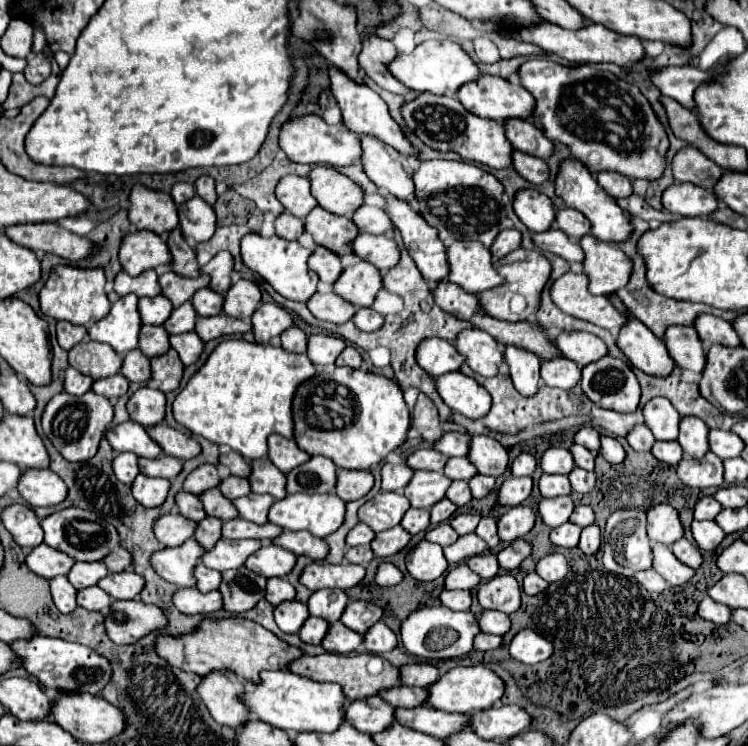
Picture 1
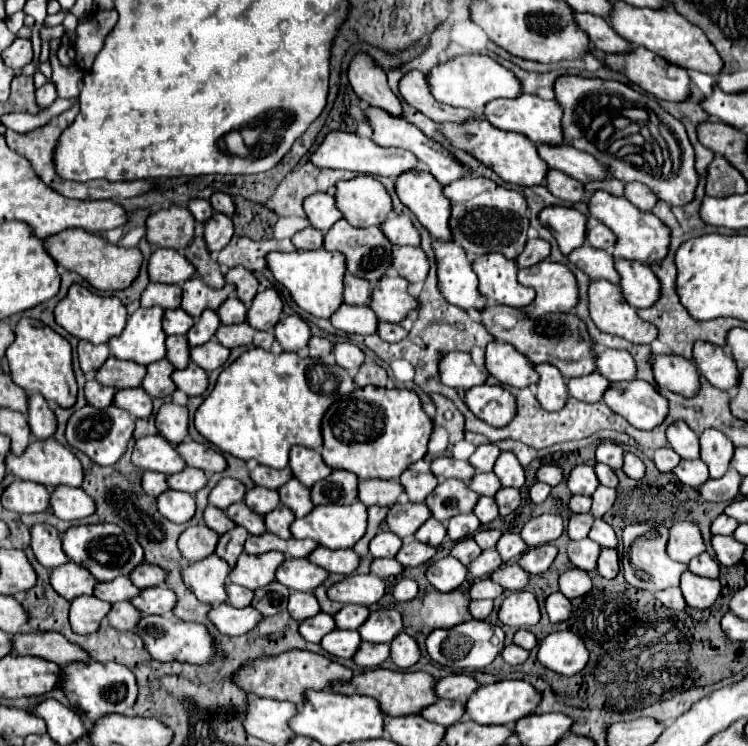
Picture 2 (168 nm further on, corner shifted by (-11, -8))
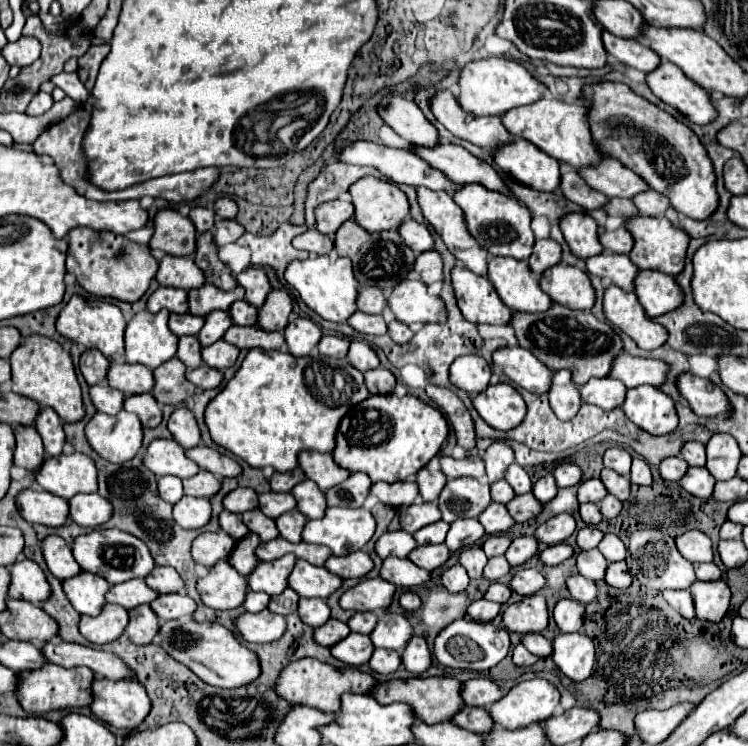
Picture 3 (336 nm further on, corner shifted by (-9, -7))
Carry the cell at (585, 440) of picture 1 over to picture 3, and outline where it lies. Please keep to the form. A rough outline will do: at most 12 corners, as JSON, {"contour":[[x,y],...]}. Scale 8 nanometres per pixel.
{"contour":[[622,447],[604,453],[604,467],[628,475],[632,455]]}

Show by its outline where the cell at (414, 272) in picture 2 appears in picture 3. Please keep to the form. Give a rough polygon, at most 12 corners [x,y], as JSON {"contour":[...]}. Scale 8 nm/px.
{"contour":[[434,249],[416,257],[414,271],[438,296],[443,284],[443,261]]}

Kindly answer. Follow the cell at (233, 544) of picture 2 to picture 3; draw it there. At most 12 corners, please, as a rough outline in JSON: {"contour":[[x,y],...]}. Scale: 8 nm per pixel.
{"contour":[[248,533],[236,541],[230,563],[238,573],[248,575],[256,567],[254,555],[260,537]]}

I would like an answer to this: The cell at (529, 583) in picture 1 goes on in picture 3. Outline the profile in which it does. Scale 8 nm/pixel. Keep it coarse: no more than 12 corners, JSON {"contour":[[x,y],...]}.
{"contour":[[560,599],[554,621],[562,633],[580,631],[584,607]]}

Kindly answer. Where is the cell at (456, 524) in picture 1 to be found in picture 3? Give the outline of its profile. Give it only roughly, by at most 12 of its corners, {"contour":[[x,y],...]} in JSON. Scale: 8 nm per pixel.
{"contour":[[490,535],[482,543],[488,557],[504,555],[510,537]]}

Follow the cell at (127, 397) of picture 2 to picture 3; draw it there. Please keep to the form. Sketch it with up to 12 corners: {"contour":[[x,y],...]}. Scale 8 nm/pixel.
{"contour":[[152,393],[130,395],[124,409],[136,413],[144,427],[156,427],[162,411]]}

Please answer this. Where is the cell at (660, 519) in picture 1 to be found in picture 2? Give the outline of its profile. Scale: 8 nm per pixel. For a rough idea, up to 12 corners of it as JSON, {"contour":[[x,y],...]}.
{"contour":[[690,522],[670,528],[668,556],[688,564],[706,552],[700,528]]}

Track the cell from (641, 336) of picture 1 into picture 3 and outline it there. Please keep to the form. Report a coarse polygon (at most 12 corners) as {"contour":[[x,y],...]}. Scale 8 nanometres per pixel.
{"contour":[[686,371],[676,387],[696,415],[730,411],[726,395],[710,379]]}

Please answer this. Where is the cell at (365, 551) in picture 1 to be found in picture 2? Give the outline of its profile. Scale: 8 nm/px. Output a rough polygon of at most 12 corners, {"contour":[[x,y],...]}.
{"contour":[[376,558],[370,566],[380,578],[400,576],[404,566],[396,558]]}

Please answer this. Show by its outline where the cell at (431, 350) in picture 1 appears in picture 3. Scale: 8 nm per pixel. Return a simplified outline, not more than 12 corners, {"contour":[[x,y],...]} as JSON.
{"contour":[[478,355],[450,365],[450,383],[470,395],[488,387],[490,365]]}

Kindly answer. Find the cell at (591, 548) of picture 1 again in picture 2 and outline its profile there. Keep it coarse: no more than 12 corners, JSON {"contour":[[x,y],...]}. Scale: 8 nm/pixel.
{"contour":[[604,548],[598,560],[602,578],[616,578],[620,572],[616,550]]}

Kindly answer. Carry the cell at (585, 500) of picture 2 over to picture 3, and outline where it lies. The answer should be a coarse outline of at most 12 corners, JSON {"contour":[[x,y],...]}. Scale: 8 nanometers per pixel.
{"contour":[[594,503],[580,505],[580,517],[588,525],[598,525],[602,515]]}

